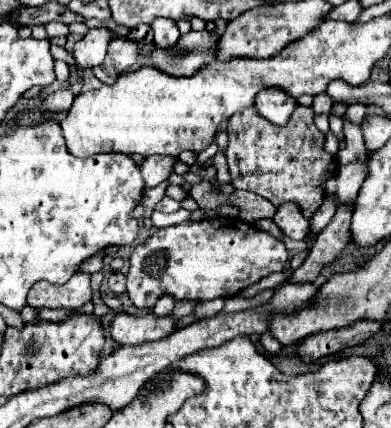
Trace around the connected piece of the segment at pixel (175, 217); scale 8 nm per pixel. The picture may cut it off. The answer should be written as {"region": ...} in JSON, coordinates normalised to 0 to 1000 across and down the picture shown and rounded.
{"region":[[[460,486],[455,493],[435,500],[394,491],[386,505],[386,516],[394,533],[409,535],[478,516],[486,505],[488,495],[468,486]]]}

